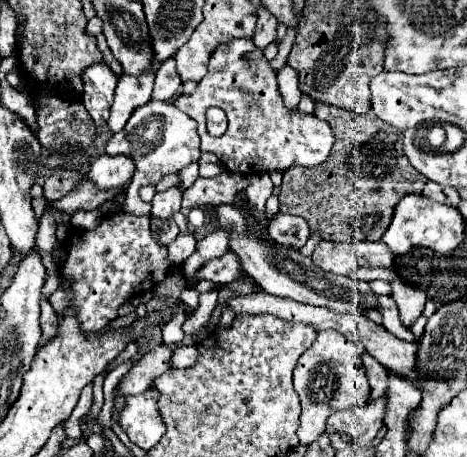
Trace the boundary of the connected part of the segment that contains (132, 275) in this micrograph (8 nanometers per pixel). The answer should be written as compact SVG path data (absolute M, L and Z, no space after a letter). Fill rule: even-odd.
M125 211L107 215L101 223L91 231L71 233L69 237L69 255L63 263L61 277L65 283L71 283L71 291L59 287L51 295L51 305L61 317L67 305L73 305L81 327L91 333L103 329L111 319L117 317L117 309L131 295L149 291L153 285L161 283L171 269L167 257L167 247L159 245L151 237L149 229L151 215L129 215ZM75 281L75 287L73 287Z

